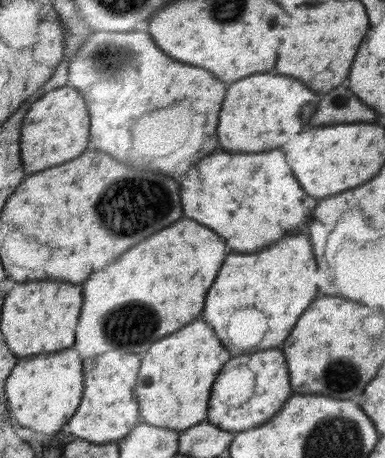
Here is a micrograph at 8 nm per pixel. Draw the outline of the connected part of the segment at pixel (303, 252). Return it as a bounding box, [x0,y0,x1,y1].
[204,234,318,356]

